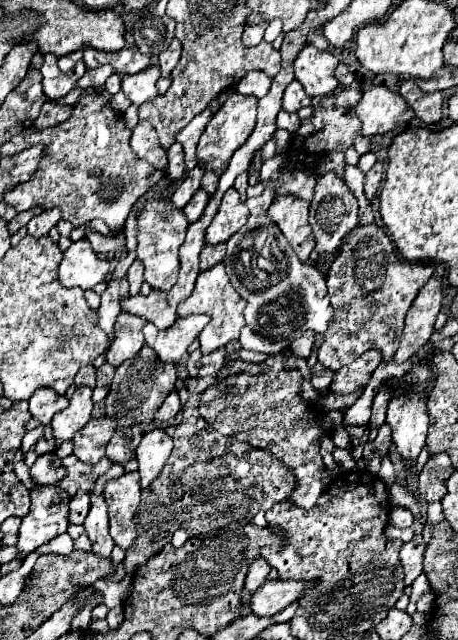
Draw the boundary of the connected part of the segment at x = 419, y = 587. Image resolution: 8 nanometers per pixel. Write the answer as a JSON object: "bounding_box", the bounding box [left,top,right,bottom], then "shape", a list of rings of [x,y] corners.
{"bounding_box":[409,573,429,603],"shape":[[[425,573],[419,575],[419,579],[417,579],[411,587],[413,587],[413,593],[411,593],[409,599],[411,599],[413,603],[417,603],[417,599],[419,599],[427,589],[429,589],[429,579],[427,579],[427,575],[425,575]]]}

